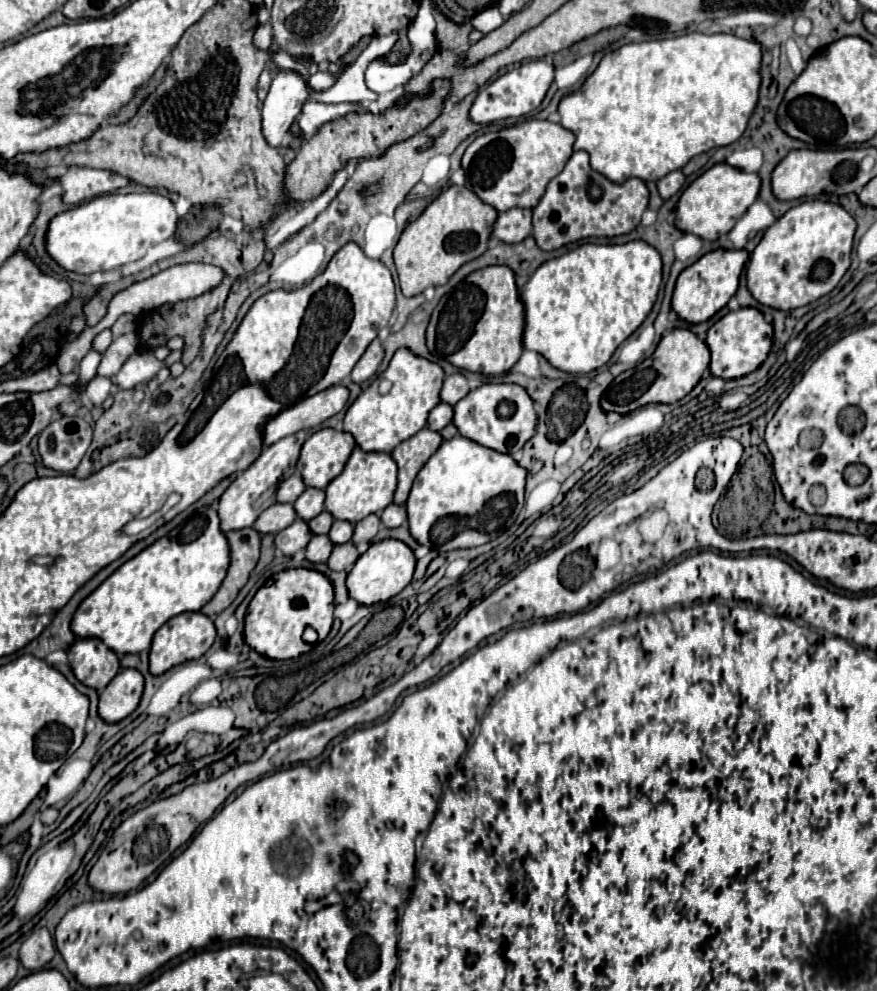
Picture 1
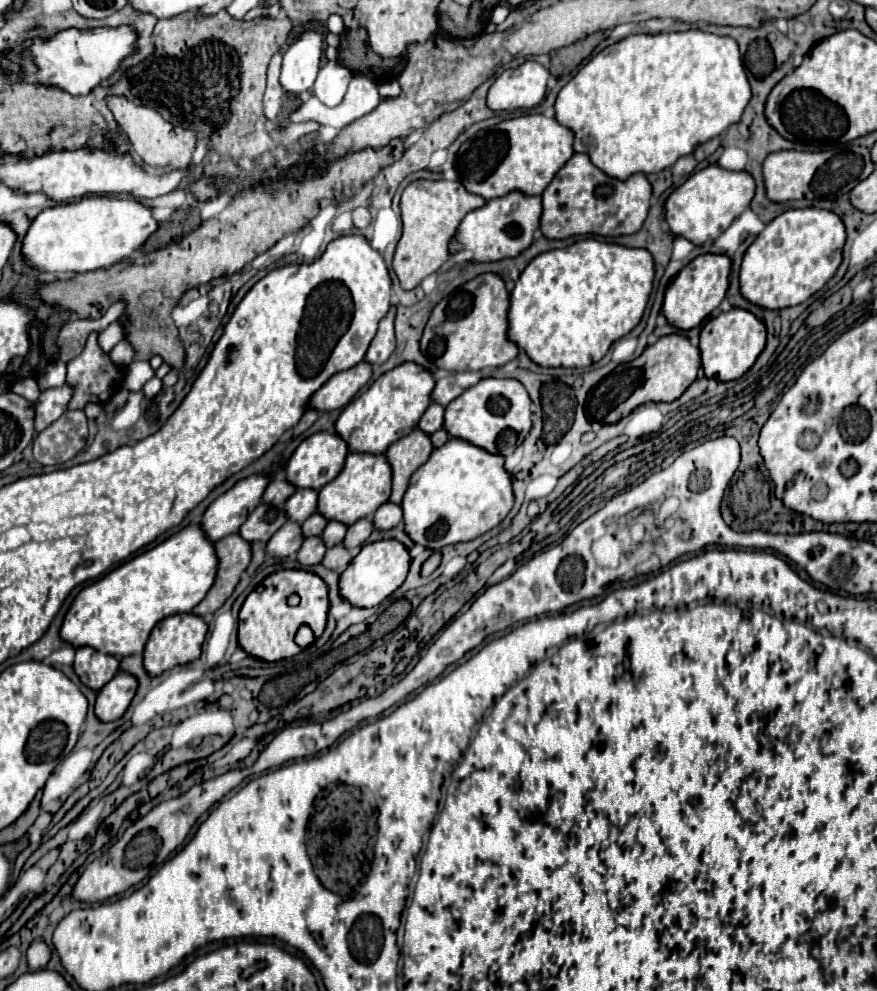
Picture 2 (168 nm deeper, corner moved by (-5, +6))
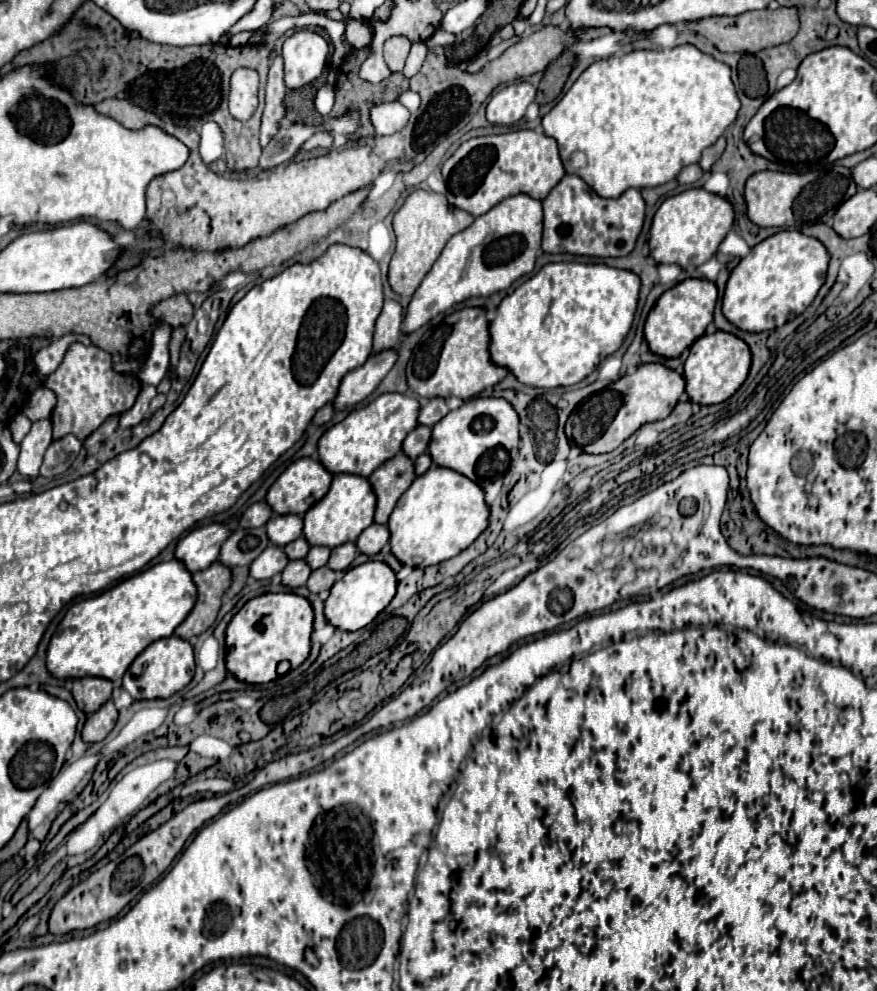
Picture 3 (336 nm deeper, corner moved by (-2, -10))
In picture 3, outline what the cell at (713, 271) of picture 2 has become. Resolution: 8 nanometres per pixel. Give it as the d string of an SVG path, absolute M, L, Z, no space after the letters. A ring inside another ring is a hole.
M688 278L676 284L674 288L666 290L650 310L644 326L644 336L650 344L650 350L664 358L680 356L686 348L690 348L690 344L694 344L704 334L706 326L712 322L716 300L718 300L716 284L704 278Z

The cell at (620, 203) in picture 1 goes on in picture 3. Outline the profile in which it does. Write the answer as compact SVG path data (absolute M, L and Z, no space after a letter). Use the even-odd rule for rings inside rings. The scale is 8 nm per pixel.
M566 174L546 196L544 204L544 236L542 250L548 254L582 254L582 256L626 256L634 250L634 244L644 224L644 198L640 190L630 188L620 198L598 196L580 176Z

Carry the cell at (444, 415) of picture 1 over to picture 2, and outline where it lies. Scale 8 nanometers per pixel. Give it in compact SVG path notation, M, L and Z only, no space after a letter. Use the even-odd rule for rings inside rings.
M431 404L431 406L425 410L425 414L421 416L417 428L423 430L425 434L433 434L435 430L439 430L439 428L443 426L443 412L445 412L443 406Z

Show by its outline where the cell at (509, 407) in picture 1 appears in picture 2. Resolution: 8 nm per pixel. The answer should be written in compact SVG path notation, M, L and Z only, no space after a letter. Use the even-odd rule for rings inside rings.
M483 378L445 406L443 428L449 436L479 446L485 452L509 456L531 430L529 394L517 380Z

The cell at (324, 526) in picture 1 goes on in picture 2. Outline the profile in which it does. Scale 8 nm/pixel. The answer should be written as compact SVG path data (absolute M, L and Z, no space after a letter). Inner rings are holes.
M313 514L313 516L309 516L309 518L301 524L301 534L303 534L303 538L319 536L319 534L323 532L325 524L327 524L327 520L325 520L321 514Z

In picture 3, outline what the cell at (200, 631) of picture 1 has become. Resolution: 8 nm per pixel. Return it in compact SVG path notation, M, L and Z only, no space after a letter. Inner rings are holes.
M178 636L160 638L152 642L126 670L122 688L128 690L136 700L144 698L168 698L174 692L182 690L194 676L194 648L188 640L180 640Z

